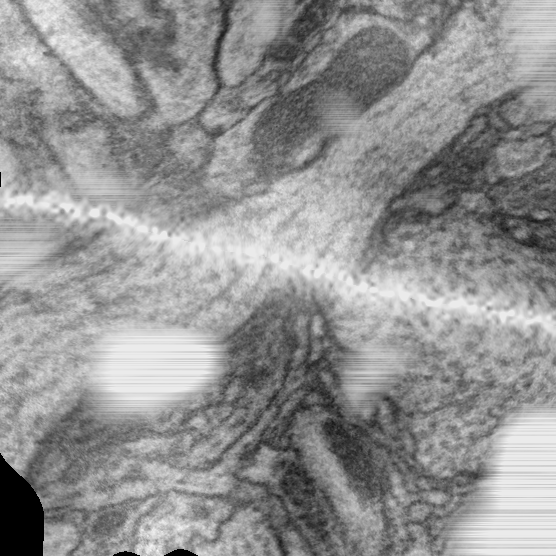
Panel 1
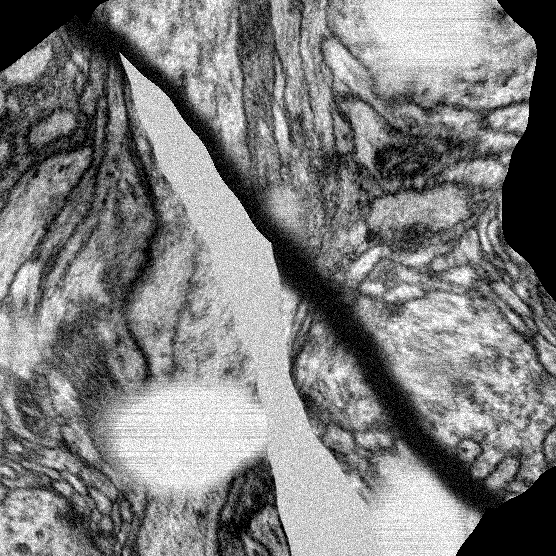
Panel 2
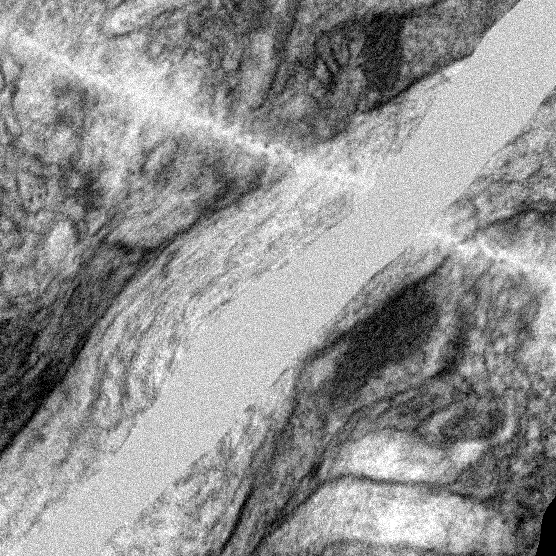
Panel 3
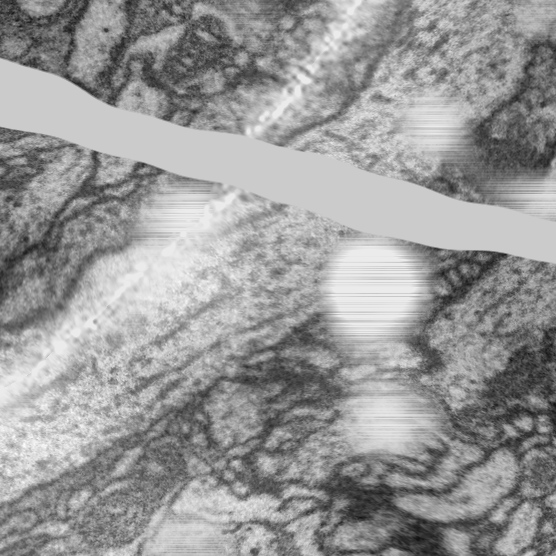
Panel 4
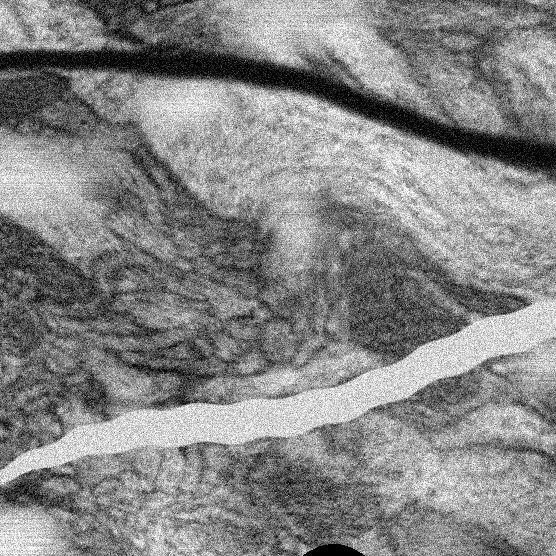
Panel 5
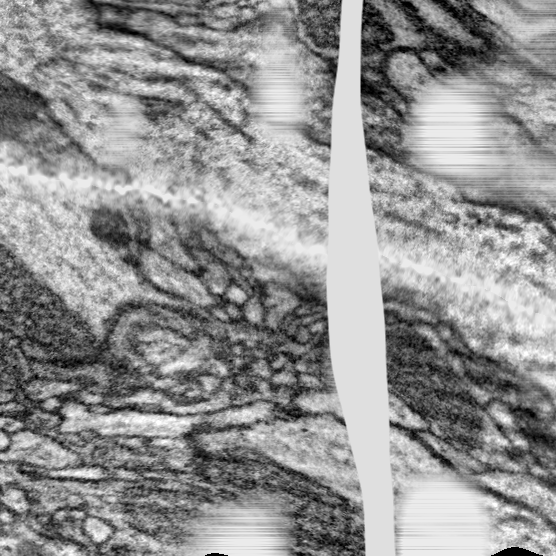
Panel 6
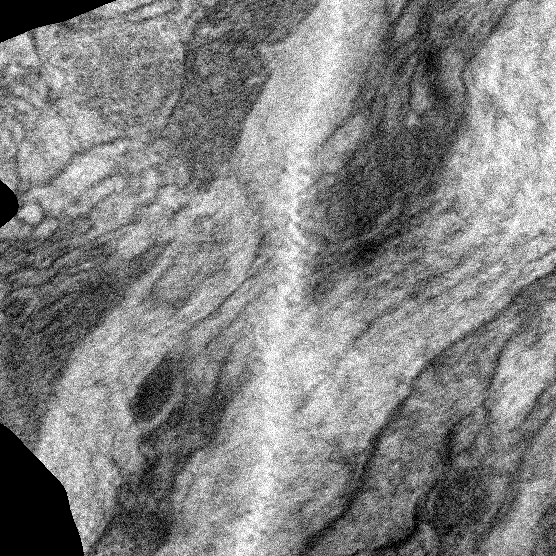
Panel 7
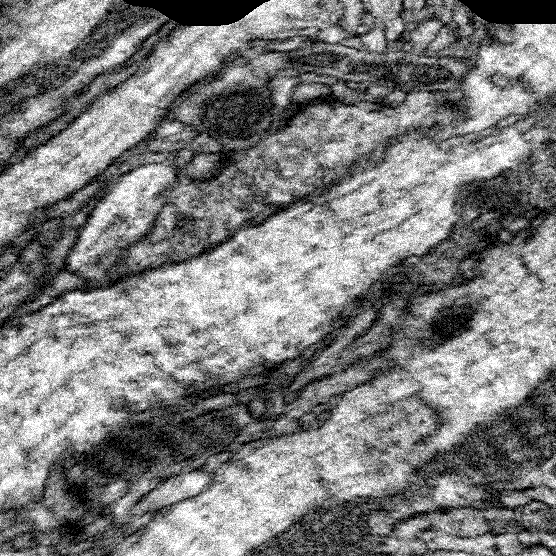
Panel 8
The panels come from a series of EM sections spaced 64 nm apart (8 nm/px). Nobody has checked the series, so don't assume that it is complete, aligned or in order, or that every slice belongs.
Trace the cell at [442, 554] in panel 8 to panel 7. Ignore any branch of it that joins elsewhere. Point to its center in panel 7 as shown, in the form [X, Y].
[52, 196]

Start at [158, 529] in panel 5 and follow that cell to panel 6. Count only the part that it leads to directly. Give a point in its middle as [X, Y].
[96, 531]

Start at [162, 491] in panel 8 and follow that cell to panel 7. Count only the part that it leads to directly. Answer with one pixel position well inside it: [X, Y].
[339, 147]

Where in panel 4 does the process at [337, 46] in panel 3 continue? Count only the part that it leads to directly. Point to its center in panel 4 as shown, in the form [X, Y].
[469, 269]

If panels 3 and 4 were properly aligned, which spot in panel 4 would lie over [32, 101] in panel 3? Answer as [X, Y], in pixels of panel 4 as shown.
[338, 534]

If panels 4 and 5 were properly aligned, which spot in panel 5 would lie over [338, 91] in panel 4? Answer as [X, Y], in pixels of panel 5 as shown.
[136, 21]

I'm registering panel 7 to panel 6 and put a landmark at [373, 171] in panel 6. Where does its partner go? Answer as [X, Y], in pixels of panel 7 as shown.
[400, 367]

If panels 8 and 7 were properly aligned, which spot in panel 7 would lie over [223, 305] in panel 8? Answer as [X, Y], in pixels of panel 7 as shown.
[386, 332]

